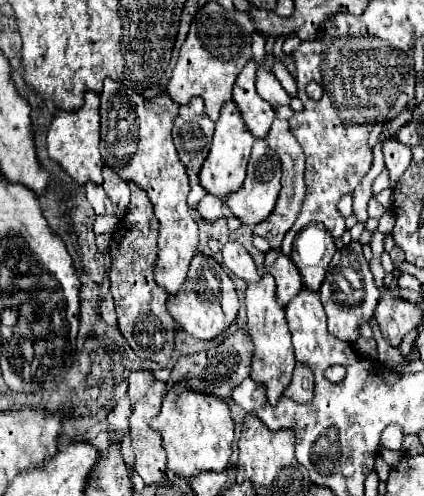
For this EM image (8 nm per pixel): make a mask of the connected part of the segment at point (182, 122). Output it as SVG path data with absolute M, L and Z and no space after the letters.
M194 97L190 99L190 103L180 107L172 129L172 139L190 179L190 193L188 193L190 209L194 209L198 201L206 195L206 191L198 183L198 173L200 165L208 155L212 135L214 135L214 123L210 121L210 117L206 117L204 103L200 97Z

